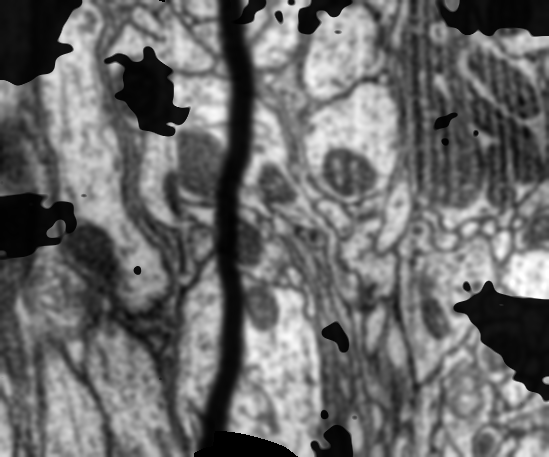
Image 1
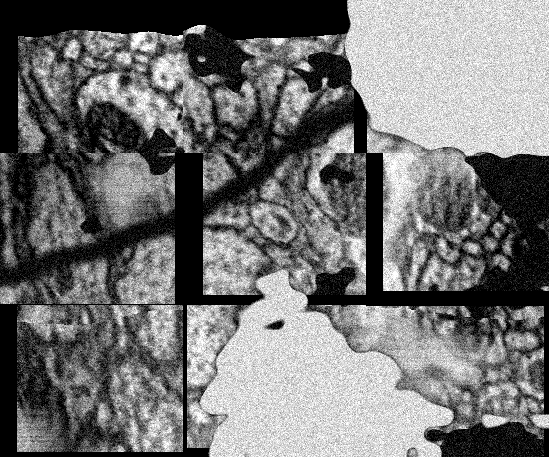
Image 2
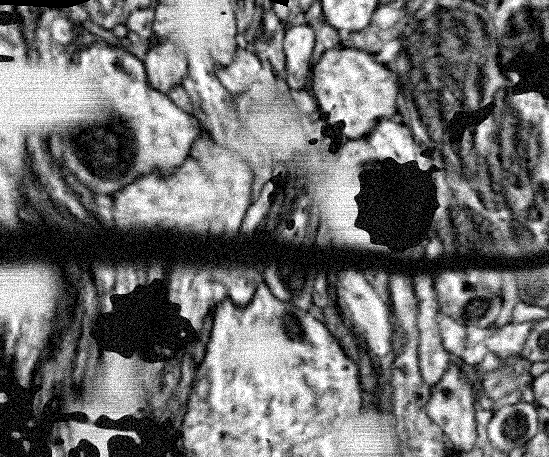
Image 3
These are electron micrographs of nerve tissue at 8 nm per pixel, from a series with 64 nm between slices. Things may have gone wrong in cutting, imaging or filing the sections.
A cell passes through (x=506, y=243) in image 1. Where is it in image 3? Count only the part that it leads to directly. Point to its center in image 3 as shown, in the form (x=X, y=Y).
(x=539, y=281)

